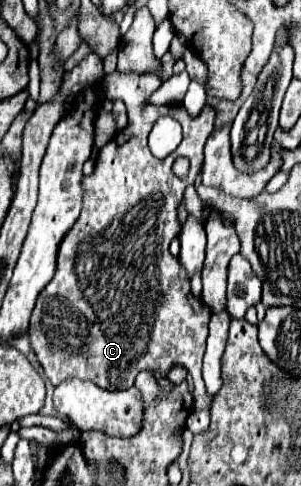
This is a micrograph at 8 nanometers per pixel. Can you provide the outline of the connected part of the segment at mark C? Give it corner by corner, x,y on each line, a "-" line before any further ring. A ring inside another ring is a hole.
113,72
113,74
107,74
103,78
103,86
105,86
105,96
107,98
121,98
127,106
127,126
123,130
117,132
117,136
101,150
101,158
97,158
97,166
95,166
95,172
93,176
87,176
83,178
83,212
81,212
81,218
79,222
73,226
73,230
69,230
69,234
65,236
65,240
61,242
61,248
59,248
59,258
57,258
57,272
53,276
53,280
45,286
45,290
39,294
37,298
37,304
33,308
33,314
31,314
31,324
29,324
29,338
31,338
31,346
33,350
37,352
37,358
45,370
45,376
51,380
53,386
65,382
67,378
83,378
83,380
91,380
95,382
97,386
101,388
107,388
107,390
127,390
135,384
135,376
141,372
141,370
159,370
161,376
165,376
173,366
183,366
189,370
189,374
193,376
193,382
195,382
195,390
193,390
193,398
195,398
195,408
205,408
205,406
211,406
211,396
205,392
205,384
203,384
203,376
201,376
201,360
203,360
203,354
205,354
205,340
207,340
207,324
209,324
209,318
211,318
211,308
203,304
201,312
195,312
189,304
189,294
179,294
179,260
171,256
169,252
169,244
175,236
179,236
179,220
177,220
177,204
183,202
183,192
185,188
195,180
195,172
199,170
201,162
203,162
203,146
205,146
205,140
209,138
209,134
213,132
213,120
215,120
215,110
205,106
203,112
197,116
197,118
191,118
187,114
187,110
183,106
151,106
151,104
145,104
145,100
161,86
159,78
155,74
135,74
135,72
-
161,116
171,116
175,118
181,126
183,126
183,142
179,144
177,152
173,152
171,156
167,156
165,160
157,160
155,156
151,156
149,152
149,146
147,146
147,136
153,128
153,124
157,122
157,118
-
177,158
187,158
189,160
189,174
185,178
179,178
173,174
173,162
-
83,254
83,292
79,288
79,280
77,280
77,270
75,270
75,260
77,256

